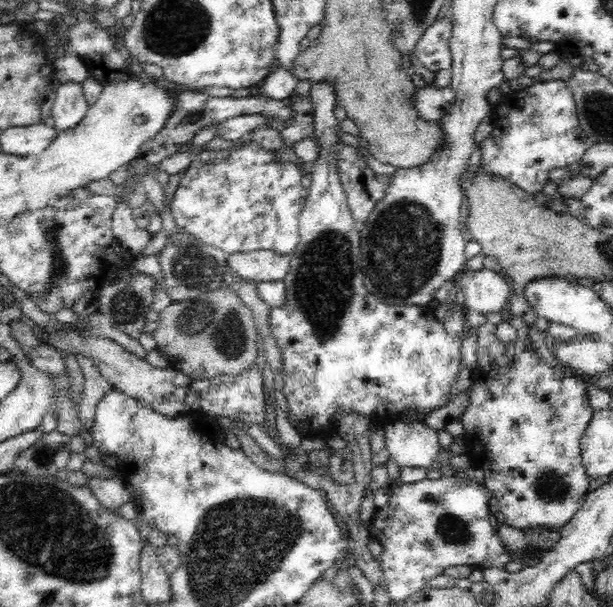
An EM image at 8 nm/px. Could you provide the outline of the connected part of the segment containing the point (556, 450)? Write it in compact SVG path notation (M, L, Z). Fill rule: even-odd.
M486 322L483 326L477 329L477 364L475 368L483 371L485 375L489 375L487 380L477 380L473 383L473 387L469 387L470 401L469 406L458 418L465 426L465 435L463 437L463 444L465 448L470 451L470 458L474 462L475 467L479 467L484 471L484 485L492 492L492 495L497 499L498 507L505 516L504 523L519 529L525 528L547 528L550 531L560 531L561 527L569 523L575 513L583 508L583 503L587 499L589 493L589 476L585 472L583 461L581 459L580 439L584 434L585 428L592 418L594 410L591 408L588 401L588 394L583 384L583 381L578 376L568 376L563 370L551 367L544 362L541 357L538 357L536 352L527 350L525 346L531 342L523 343L521 339L517 339L514 343L503 343L496 337L497 326L493 323Z

